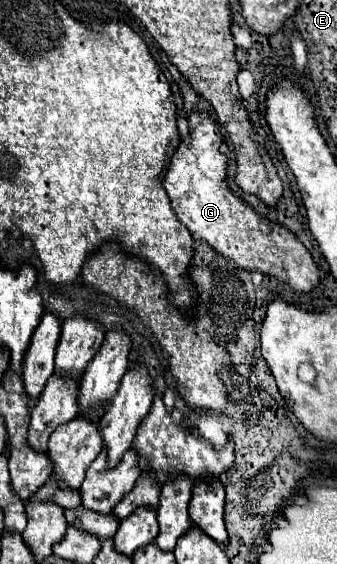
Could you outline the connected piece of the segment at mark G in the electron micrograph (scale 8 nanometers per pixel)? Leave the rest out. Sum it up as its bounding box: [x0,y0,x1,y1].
[163,113,319,293]

